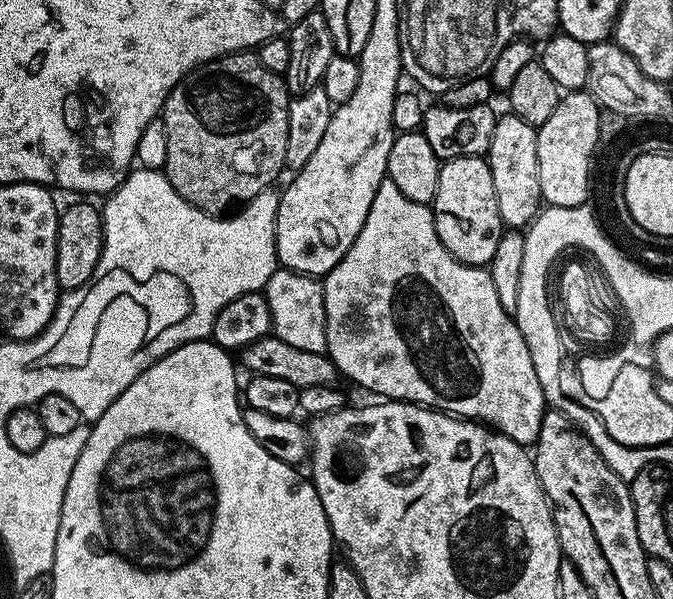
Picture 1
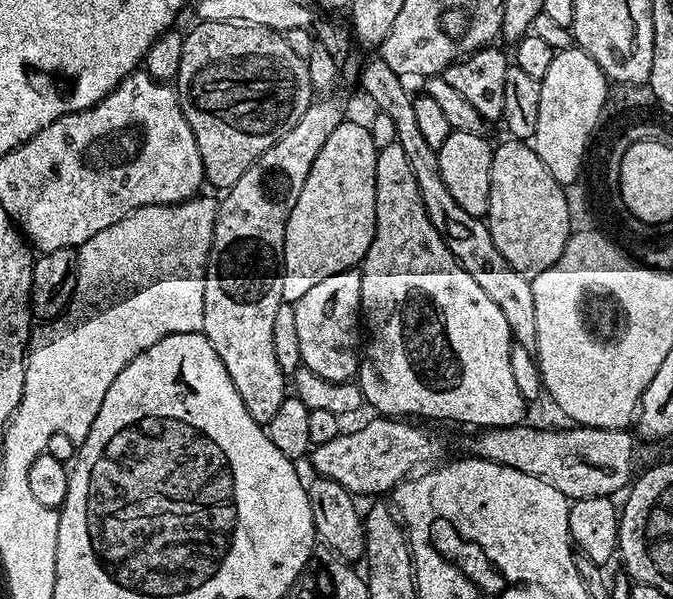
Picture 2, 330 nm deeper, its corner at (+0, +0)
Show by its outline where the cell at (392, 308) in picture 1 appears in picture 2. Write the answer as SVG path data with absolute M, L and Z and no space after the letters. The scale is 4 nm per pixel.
M398 143L379 149L376 154L376 233L370 242L370 250L364 255L362 267L359 269L362 278L362 294L360 295L360 310L362 324L366 329L366 343L362 348L358 383L365 401L377 408L377 413L388 418L420 418L416 416L429 416L432 420L457 420L460 424L476 424L477 429L501 428L514 426L525 419L524 408L526 401L522 394L518 394L518 385L514 382L514 374L510 371L510 350L514 343L510 334L510 326L502 310L494 303L466 270L450 254L446 242L434 230L426 210L422 206L422 198L418 194L418 182L414 182L414 174L410 170L410 162L406 162L406 154Z

